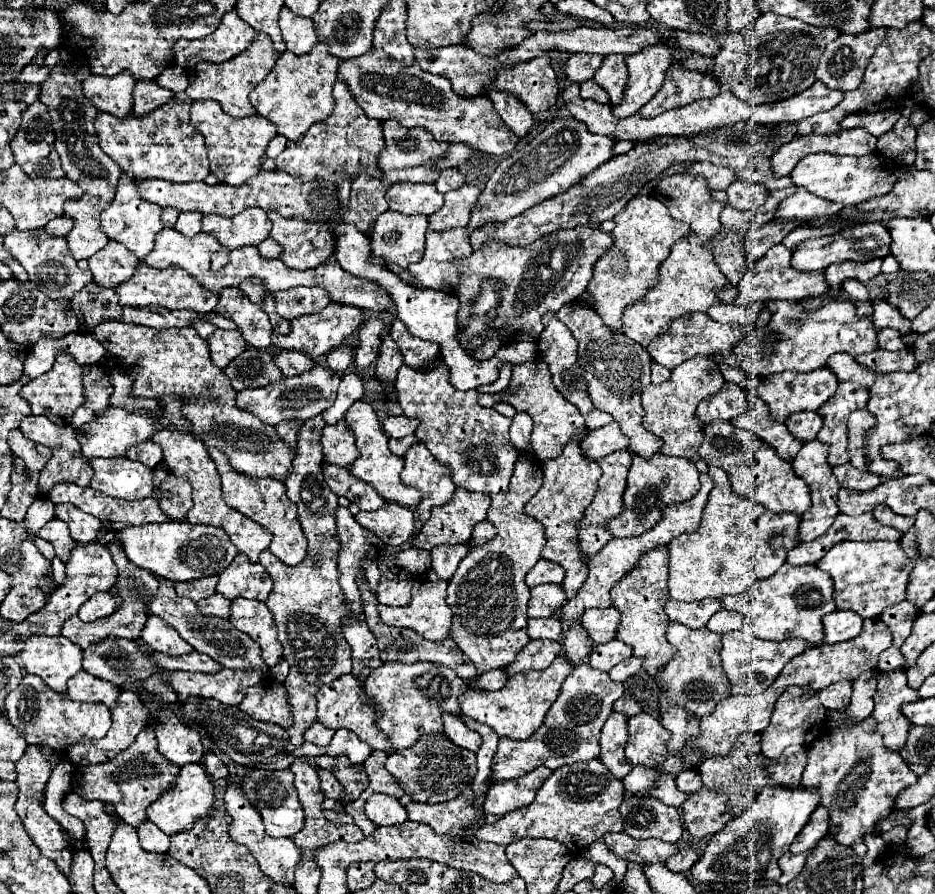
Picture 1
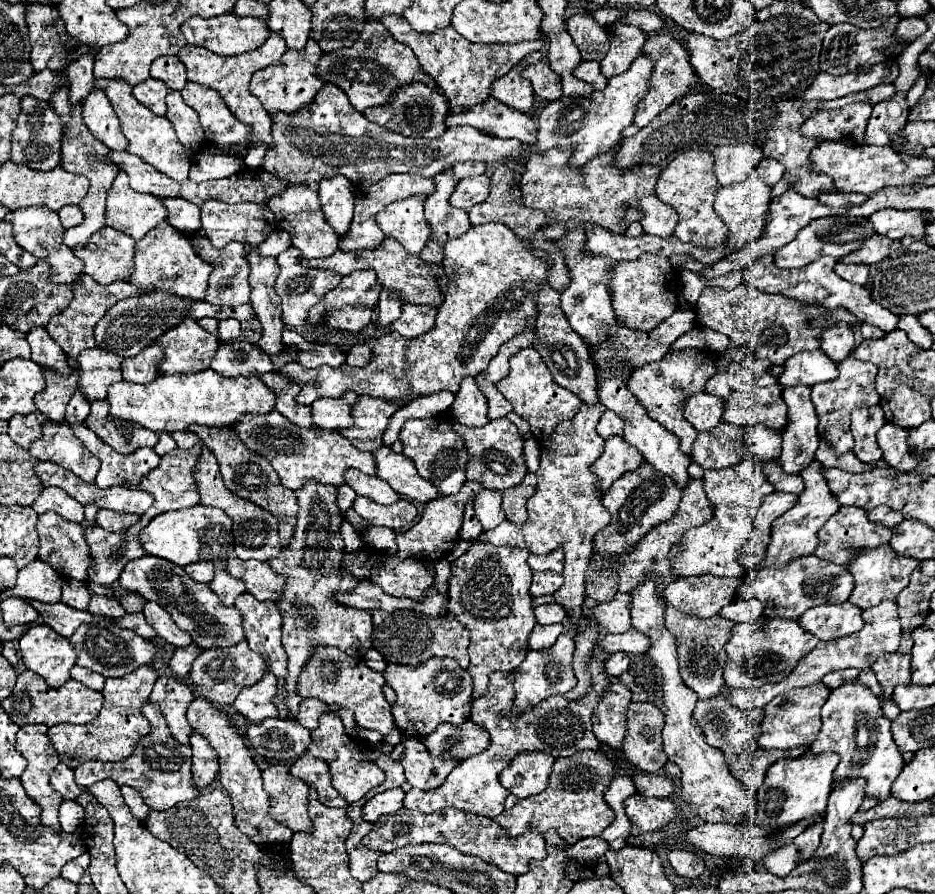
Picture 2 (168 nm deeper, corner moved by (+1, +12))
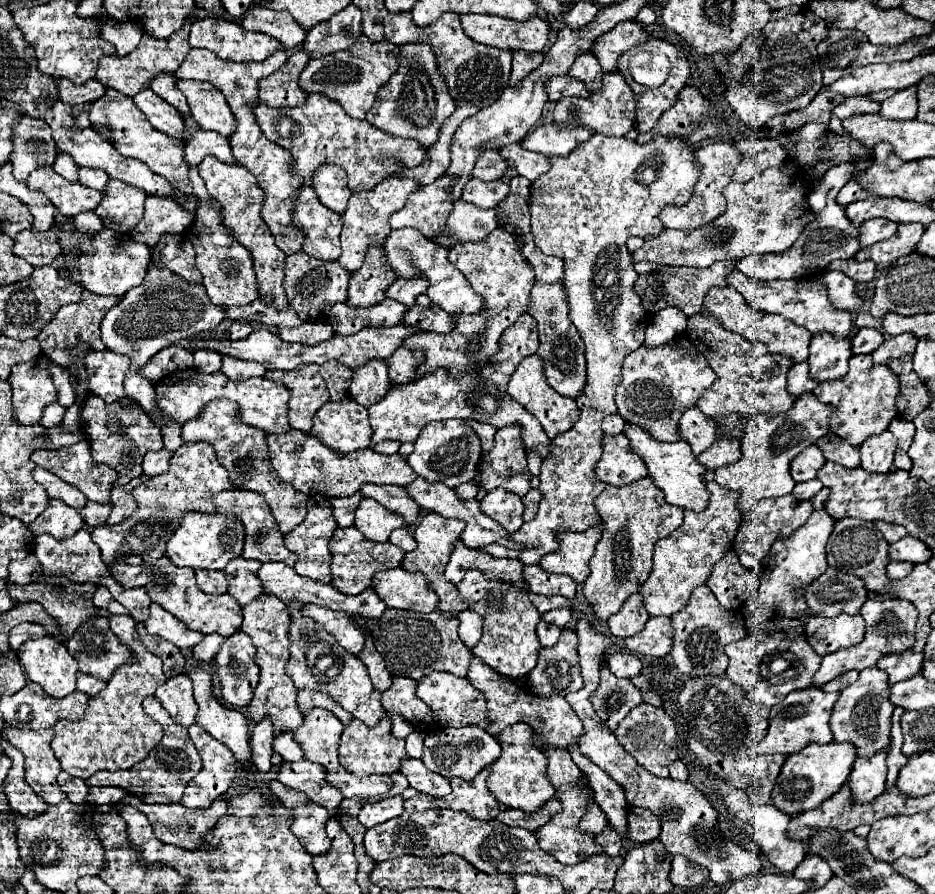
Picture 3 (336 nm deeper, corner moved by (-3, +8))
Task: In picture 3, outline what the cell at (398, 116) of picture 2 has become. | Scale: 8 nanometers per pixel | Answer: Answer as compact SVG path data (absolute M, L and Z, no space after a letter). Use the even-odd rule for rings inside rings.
M408 43L400 47L400 69L396 75L384 85L378 99L368 111L366 121L384 133L398 135L398 137L412 137L422 145L430 147L440 137L440 125L454 113L454 101L448 93L446 83L440 79L436 71L436 61L432 49L424 43Z

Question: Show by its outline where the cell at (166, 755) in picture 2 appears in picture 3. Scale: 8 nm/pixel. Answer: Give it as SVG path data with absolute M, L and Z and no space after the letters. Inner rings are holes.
M146 697L142 707L154 721L158 721L164 727L164 737L162 737L160 745L156 745L154 751L144 761L134 765L132 769L126 769L126 771L98 771L92 777L88 777L84 783L88 787L100 787L100 785L122 787L130 795L138 797L144 803L180 803L188 781L192 777L196 777L196 773L202 769L200 755L198 755L194 743L190 741L188 731L184 727L180 727L178 723L174 723L172 717L164 711L164 707L154 697ZM142 771L150 771L152 773L150 779L144 779Z

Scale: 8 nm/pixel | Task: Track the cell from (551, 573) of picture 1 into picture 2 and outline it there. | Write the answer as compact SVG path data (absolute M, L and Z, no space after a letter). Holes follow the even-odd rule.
M552 551L546 555L530 555L528 565L532 571L554 571L562 573L564 571L564 551Z

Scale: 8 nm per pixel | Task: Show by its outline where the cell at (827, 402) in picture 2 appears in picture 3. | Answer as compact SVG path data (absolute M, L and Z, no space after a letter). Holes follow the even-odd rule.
M852 355L850 371L842 379L836 379L832 383L820 383L814 395L822 403L834 407L834 413L830 415L828 431L836 433L850 445L858 447L868 435L884 431L888 423L894 419L896 391L900 391L898 379L888 367L872 363L870 355Z

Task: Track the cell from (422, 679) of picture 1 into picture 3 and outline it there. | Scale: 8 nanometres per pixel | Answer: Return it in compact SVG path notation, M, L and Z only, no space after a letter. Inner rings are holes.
M432 671L430 675L416 681L416 697L420 697L428 707L432 707L430 711L436 717L434 719L436 723L432 723L434 727L478 725L484 729L488 725L484 695L476 687L472 687L472 683L466 677L458 677L458 675L444 673L444 671Z

